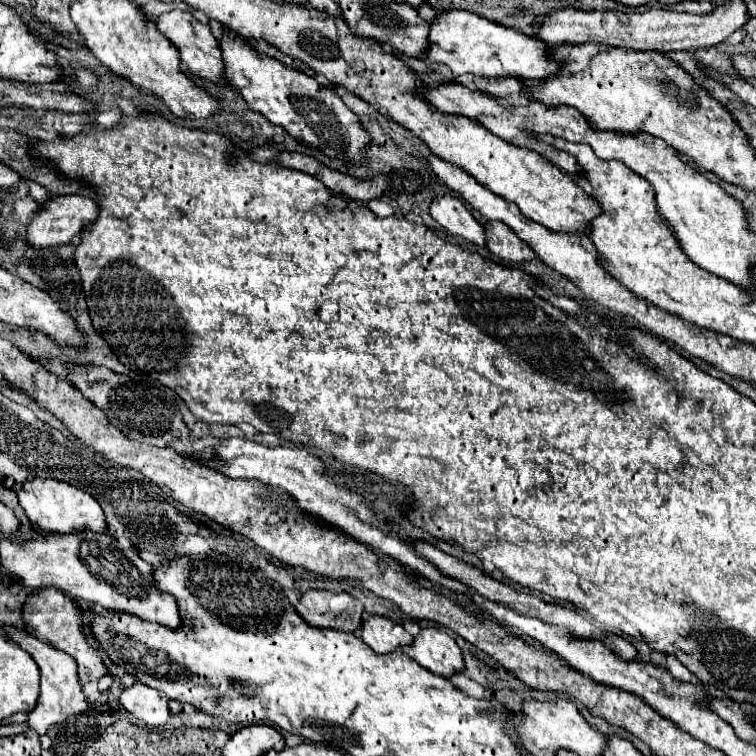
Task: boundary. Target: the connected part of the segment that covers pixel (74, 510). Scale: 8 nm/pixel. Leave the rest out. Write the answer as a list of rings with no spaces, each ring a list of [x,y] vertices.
[[[30,478],[16,486],[16,494],[30,522],[44,532],[80,532],[80,530],[102,532],[106,528],[106,518],[100,504],[88,492],[62,480]]]

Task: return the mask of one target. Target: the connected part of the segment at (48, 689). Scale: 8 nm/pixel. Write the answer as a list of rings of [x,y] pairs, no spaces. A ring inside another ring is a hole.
[[[10,624],[4,626],[4,632],[6,636],[10,636],[22,650],[30,652],[30,656],[34,658],[34,662],[38,664],[40,668],[40,698],[38,698],[38,704],[36,708],[28,714],[28,724],[32,730],[36,730],[38,734],[46,734],[46,730],[52,726],[52,724],[58,724],[60,720],[72,716],[72,714],[80,714],[80,712],[86,712],[88,710],[88,702],[86,702],[86,696],[82,692],[82,686],[78,684],[78,666],[74,662],[74,658],[70,658],[66,652],[60,652],[60,650],[54,650],[52,646],[46,646],[44,642],[40,642],[38,638],[34,638],[30,632],[26,630],[20,630],[20,628],[14,628]]]

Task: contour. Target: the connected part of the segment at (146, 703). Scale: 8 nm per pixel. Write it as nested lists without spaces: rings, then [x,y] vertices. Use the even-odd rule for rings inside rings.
[[[134,682],[130,688],[122,690],[120,704],[146,726],[162,726],[170,718],[168,698],[140,682]]]

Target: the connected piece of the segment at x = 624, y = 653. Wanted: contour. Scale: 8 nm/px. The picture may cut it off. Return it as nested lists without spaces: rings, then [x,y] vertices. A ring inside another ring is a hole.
[[[614,638],[614,648],[616,648],[616,652],[624,658],[624,660],[634,660],[636,658],[636,650],[634,650],[634,646],[626,640],[626,638]]]

